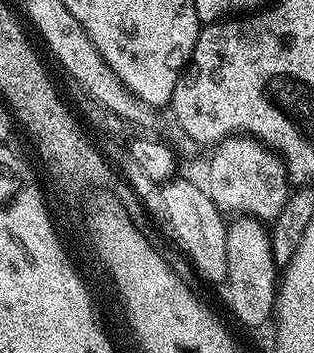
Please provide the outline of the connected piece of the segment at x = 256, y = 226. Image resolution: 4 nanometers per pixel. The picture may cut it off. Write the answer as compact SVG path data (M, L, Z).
M236 216L227 226L227 305L243 325L255 329L272 320L277 296L277 266L268 226L255 217Z

